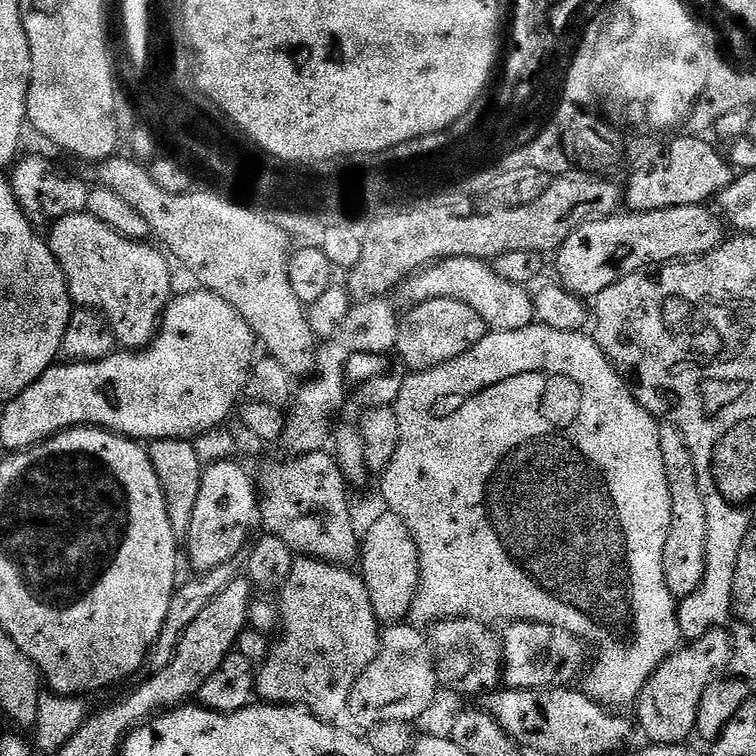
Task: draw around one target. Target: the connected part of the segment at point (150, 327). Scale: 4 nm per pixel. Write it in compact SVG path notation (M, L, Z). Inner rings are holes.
M87 211L55 221L51 228L52 233L47 233L46 236L48 247L52 249L54 258L60 263L73 305L90 308L93 312L105 316L121 349L139 350L148 347L159 329L164 309L174 296L173 265L169 257L159 247L151 248L151 243L126 239L110 226L106 226L106 222L98 222L98 218L88 215Z

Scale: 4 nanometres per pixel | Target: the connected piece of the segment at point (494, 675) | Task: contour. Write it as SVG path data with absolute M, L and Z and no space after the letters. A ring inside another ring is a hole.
M460 616L456 620L440 620L434 636L436 676L445 689L460 696L483 697L502 684L502 644L483 624L483 619Z

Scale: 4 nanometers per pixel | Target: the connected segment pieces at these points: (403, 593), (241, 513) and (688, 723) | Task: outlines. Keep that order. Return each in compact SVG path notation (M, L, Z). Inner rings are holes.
M386 512L370 532L362 538L362 555L358 568L364 578L364 585L370 594L370 602L376 617L382 622L400 622L415 605L420 591L420 555L414 542L414 534L398 514Z
M235 459L223 460L205 467L202 490L198 490L198 503L194 506L194 518L190 518L186 537L193 573L214 570L214 566L237 559L241 555L239 552L243 553L249 543L252 519L255 521L258 516L258 488L253 477L252 480L248 477L247 470L236 463Z
M711 628L696 640L677 647L652 671L646 686L642 686L634 705L639 731L641 728L653 744L685 743L691 737L688 735L696 732L698 706L702 694L706 694L706 686L710 686L710 682L717 679L731 661L732 638L724 628Z

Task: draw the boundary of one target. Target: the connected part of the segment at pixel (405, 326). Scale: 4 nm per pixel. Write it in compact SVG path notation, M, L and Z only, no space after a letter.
M430 298L421 304L411 305L407 311L405 316L403 313L396 329L394 352L395 355L400 355L401 362L412 372L425 372L431 368L442 366L454 358L462 358L462 354L466 354L466 350L478 346L478 342L482 342L482 338L487 336L490 331L486 322L482 322L478 310L466 306L466 302L458 302L454 298Z

